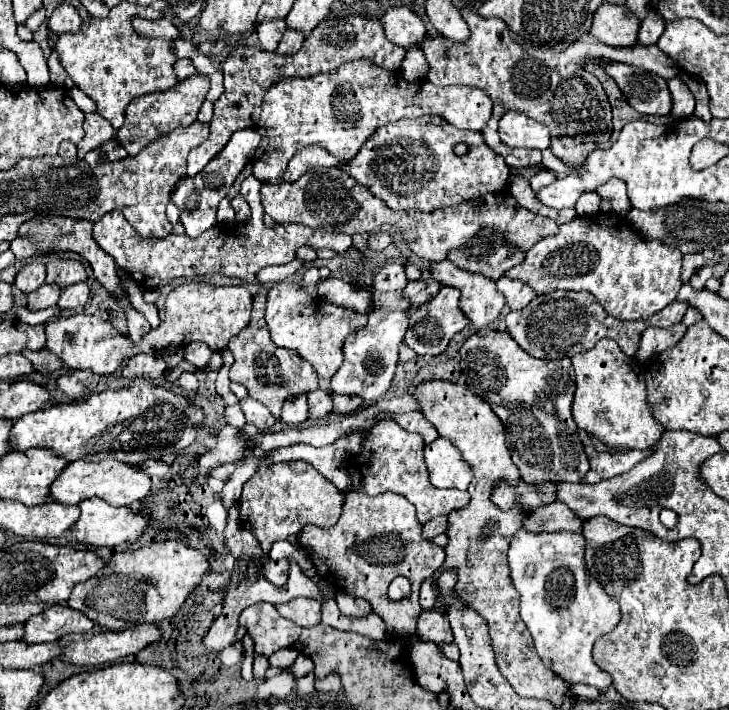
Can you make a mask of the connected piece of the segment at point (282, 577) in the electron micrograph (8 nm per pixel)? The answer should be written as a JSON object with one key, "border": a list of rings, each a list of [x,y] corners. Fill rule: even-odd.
{"border":[[[269,559],[269,561],[263,565],[263,571],[261,571],[261,573],[263,573],[263,577],[265,577],[267,581],[277,587],[282,587],[288,579],[289,567],[289,562],[285,561],[285,559],[281,559],[281,561]]]}

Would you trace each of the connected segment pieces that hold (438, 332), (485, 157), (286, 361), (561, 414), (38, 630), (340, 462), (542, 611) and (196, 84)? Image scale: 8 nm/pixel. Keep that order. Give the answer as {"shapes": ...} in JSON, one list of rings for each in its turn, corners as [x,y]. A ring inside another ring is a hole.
{"shapes":[[[[443,285],[441,291],[437,295],[433,295],[423,307],[409,311],[407,313],[409,327],[405,333],[407,347],[411,347],[417,355],[439,355],[439,353],[443,353],[447,343],[451,341],[451,337],[467,325],[467,319],[459,309],[457,299],[459,299],[459,291],[455,287]]],[[[423,115],[419,119],[401,119],[379,127],[361,147],[355,159],[349,163],[337,163],[325,149],[307,147],[293,155],[285,181],[297,181],[303,173],[313,167],[339,167],[349,173],[357,183],[367,185],[367,189],[383,199],[393,211],[435,211],[447,205],[457,205],[461,201],[477,199],[489,191],[499,191],[507,185],[509,167],[501,155],[497,155],[483,141],[481,131],[461,131],[449,121],[437,115]],[[455,143],[465,143],[469,147],[467,155],[455,155]]],[[[259,287],[259,291],[253,297],[253,315],[251,315],[251,323],[235,337],[231,337],[227,349],[231,349],[235,361],[229,369],[229,377],[231,381],[237,381],[241,385],[247,387],[249,395],[257,401],[261,401],[275,419],[279,419],[281,407],[287,399],[301,395],[301,393],[309,393],[317,389],[317,373],[315,369],[301,359],[295,351],[291,349],[281,349],[277,347],[271,337],[269,337],[269,329],[267,323],[263,319],[263,311],[265,311],[265,299],[267,299],[267,287]]],[[[507,331],[473,333],[459,349],[459,355],[461,355],[459,365],[467,377],[467,383],[481,397],[489,399],[497,417],[503,419],[505,431],[507,431],[507,447],[511,451],[513,463],[519,467],[521,477],[527,483],[537,483],[537,481],[581,483],[589,471],[589,459],[585,455],[583,443],[577,435],[575,421],[571,417],[571,401],[573,401],[573,391],[575,391],[575,373],[571,367],[571,359],[569,357],[559,359],[559,361],[535,359],[527,355],[511,339]]],[[[49,605],[43,613],[33,615],[23,623],[25,643],[51,643],[67,633],[85,633],[95,623],[85,613],[67,605]]],[[[347,431],[343,437],[347,439],[339,439],[333,445],[327,447],[311,447],[311,445],[291,445],[285,449],[277,449],[273,453],[273,459],[269,459],[269,463],[275,461],[289,461],[289,459],[305,459],[307,463],[315,465],[323,477],[327,477],[329,481],[335,483],[337,489],[347,487],[349,485],[349,477],[345,471],[345,461],[349,459],[349,455],[355,455],[361,449],[361,435],[351,435],[355,431]]],[[[519,529],[509,547],[509,569],[511,569],[511,581],[513,587],[521,593],[521,619],[527,625],[533,641],[535,651],[543,665],[559,675],[563,681],[569,683],[585,683],[593,685],[601,691],[611,687],[611,675],[603,671],[591,657],[591,649],[595,639],[609,633],[619,619],[619,607],[617,603],[603,591],[603,587],[589,575],[585,567],[585,539],[579,533],[529,533],[525,529]]],[[[195,73],[193,77],[179,81],[175,87],[171,87],[171,91],[161,91],[153,95],[143,95],[141,99],[133,99],[133,103],[129,103],[125,113],[127,117],[125,125],[117,131],[117,141],[125,147],[129,155],[137,155],[141,149],[151,145],[161,135],[177,127],[191,125],[197,119],[197,113],[201,109],[201,103],[205,101],[207,91],[209,91],[209,77]]]]}

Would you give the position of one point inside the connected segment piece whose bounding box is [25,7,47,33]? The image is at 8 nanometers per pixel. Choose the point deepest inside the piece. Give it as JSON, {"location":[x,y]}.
{"location":[39,17]}

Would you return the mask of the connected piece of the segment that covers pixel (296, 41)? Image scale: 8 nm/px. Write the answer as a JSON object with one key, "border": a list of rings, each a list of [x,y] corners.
{"border":[[[287,29],[281,43],[279,43],[279,47],[275,49],[275,53],[277,55],[293,55],[293,53],[299,51],[301,45],[303,45],[303,35],[297,35],[297,31]]]}

